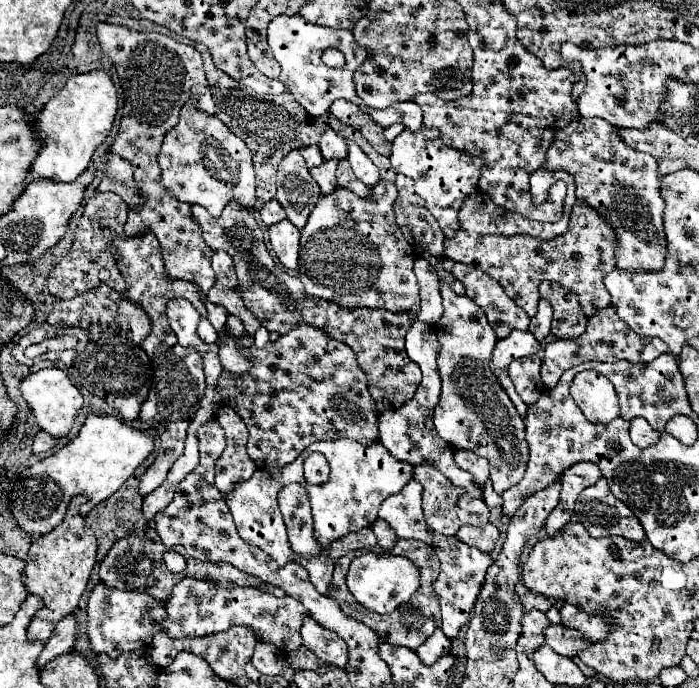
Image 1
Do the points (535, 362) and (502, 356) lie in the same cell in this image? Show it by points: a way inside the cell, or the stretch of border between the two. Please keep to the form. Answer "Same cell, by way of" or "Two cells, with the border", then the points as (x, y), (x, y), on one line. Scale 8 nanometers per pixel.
Two cells, with the border (528, 406), (517, 393), (511, 381), (508, 368), (514, 360), (537, 354)

